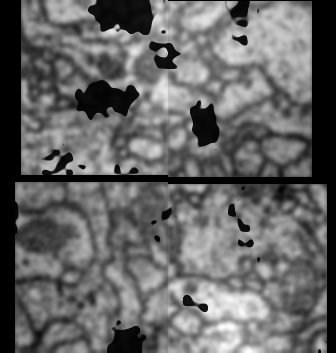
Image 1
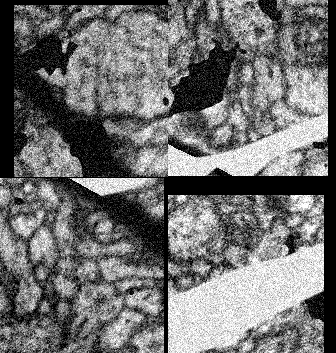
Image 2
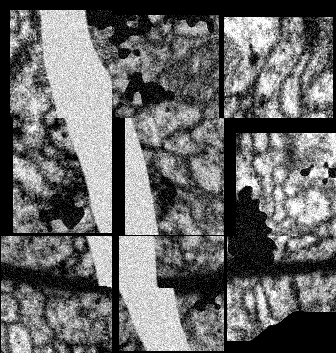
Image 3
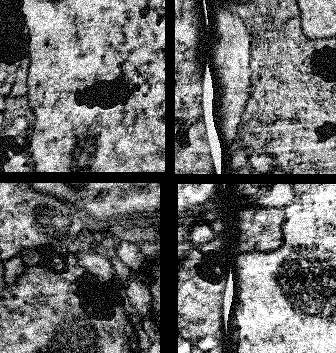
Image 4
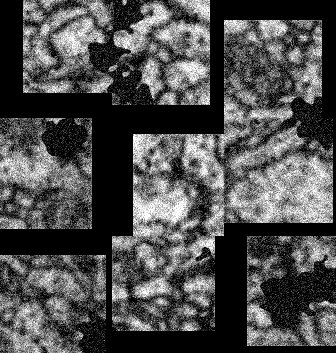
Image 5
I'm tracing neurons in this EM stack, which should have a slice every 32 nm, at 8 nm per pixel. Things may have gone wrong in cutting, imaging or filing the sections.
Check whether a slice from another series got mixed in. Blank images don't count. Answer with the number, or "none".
4

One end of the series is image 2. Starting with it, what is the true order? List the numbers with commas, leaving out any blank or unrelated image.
2, 3, 5, 1

